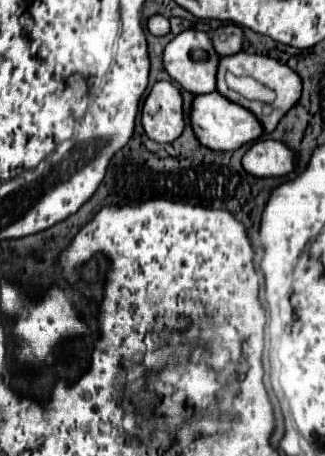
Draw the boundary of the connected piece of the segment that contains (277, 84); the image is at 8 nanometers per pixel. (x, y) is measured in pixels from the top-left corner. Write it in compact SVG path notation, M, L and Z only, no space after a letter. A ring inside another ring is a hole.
M240 52L240 54L234 54L234 56L222 56L222 62L220 62L220 66L218 66L218 92L224 94L226 98L230 98L232 102L236 102L236 104L248 108L250 112L254 112L254 114L258 116L258 120L262 122L264 130L266 130L266 132L272 132L272 130L278 126L280 118L300 100L300 94L302 94L302 78L300 78L292 68L288 68L286 64L280 64L280 62L274 60L274 58L266 58L266 56L258 56L258 54ZM228 72L234 74L234 76L252 76L254 80L258 80L258 82L266 84L268 88L272 88L272 90L276 92L274 104L250 102L250 100L246 100L246 98L242 98L240 94L232 92L232 90L226 86L226 80L224 80L224 76L226 76Z

